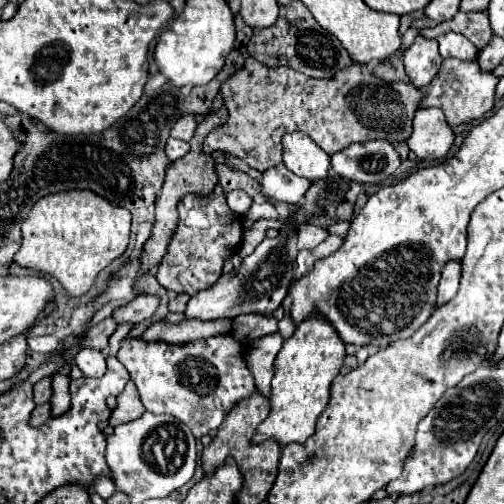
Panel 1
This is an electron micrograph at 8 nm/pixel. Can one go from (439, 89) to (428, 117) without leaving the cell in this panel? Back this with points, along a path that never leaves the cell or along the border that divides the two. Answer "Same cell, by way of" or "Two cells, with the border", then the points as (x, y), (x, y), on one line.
Two cells, with the border (420, 107), (441, 108), (444, 111), (444, 114), (446, 115), (446, 120), (448, 121), (450, 128), (453, 129)

